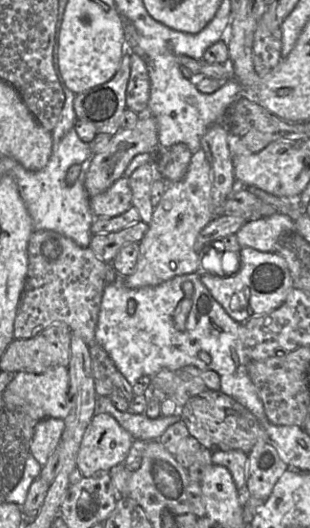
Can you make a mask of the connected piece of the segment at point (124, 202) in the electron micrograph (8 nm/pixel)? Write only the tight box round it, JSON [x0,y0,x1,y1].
[89,176,132,218]

